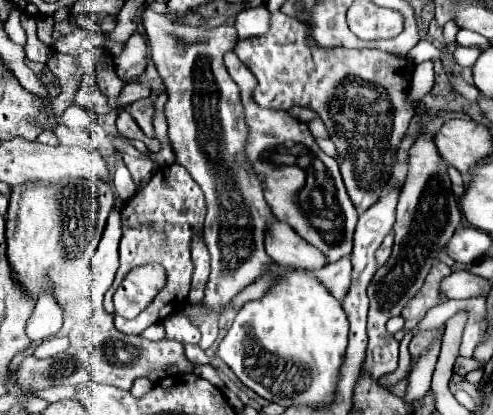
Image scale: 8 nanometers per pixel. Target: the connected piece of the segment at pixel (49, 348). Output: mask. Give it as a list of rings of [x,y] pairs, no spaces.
[[[52,336],[52,338],[46,338],[46,340],[42,340],[38,346],[36,346],[36,352],[34,352],[34,356],[38,356],[38,358],[50,358],[50,356],[56,356],[56,354],[60,354],[60,352],[64,352],[66,348],[68,348],[68,338],[64,338],[64,336]]]

